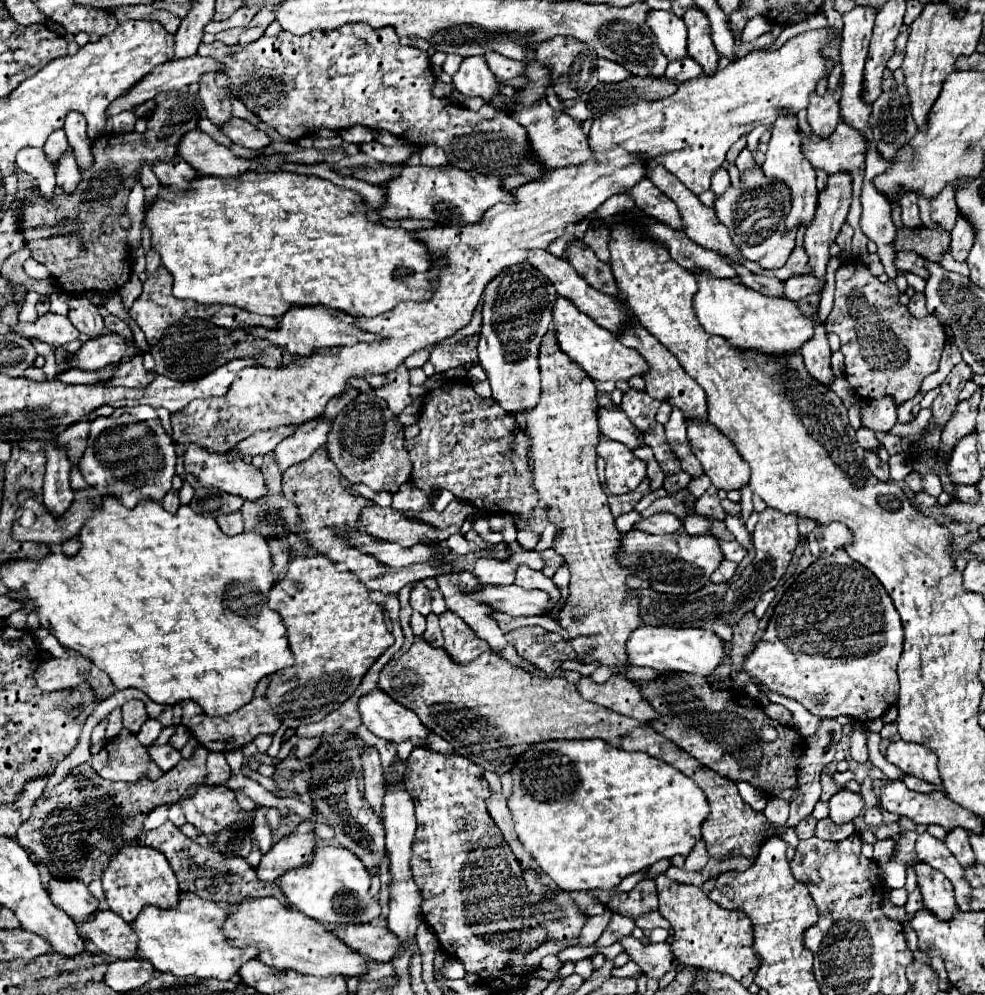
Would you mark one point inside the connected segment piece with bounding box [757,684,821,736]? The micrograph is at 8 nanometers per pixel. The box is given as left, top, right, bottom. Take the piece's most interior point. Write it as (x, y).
(805, 724)

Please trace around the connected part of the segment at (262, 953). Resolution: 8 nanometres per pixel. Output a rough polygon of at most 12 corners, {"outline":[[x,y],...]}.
{"outline":[[277,898],[235,904],[231,946],[317,978],[359,978],[365,956]]}

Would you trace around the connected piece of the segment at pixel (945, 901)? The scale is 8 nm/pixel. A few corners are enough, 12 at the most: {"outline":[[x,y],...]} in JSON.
{"outline":[[915,864],[925,908],[953,918],[959,908],[951,882]]}

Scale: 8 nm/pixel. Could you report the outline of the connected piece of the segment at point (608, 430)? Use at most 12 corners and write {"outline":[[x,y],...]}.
{"outline":[[619,408],[597,410],[603,436],[635,448],[643,434]]}

